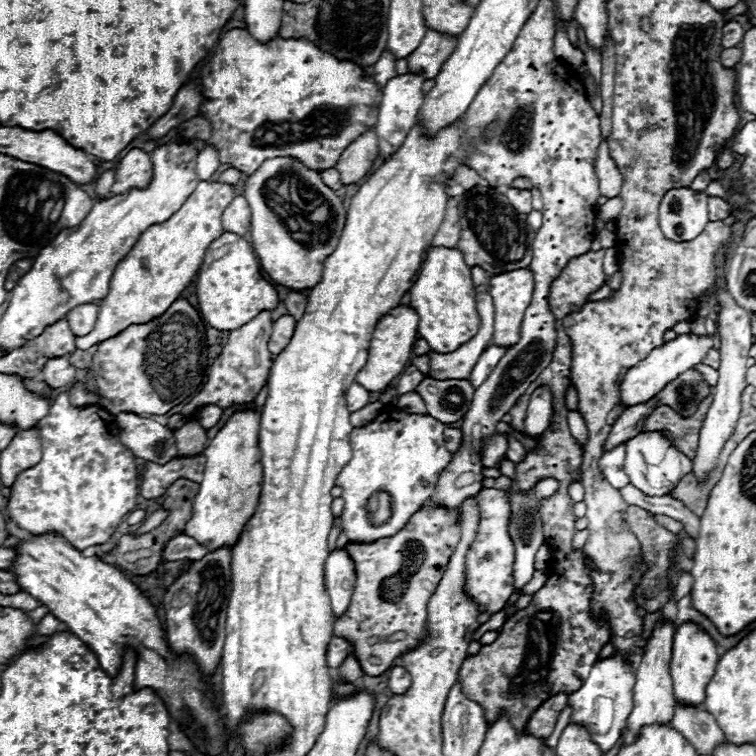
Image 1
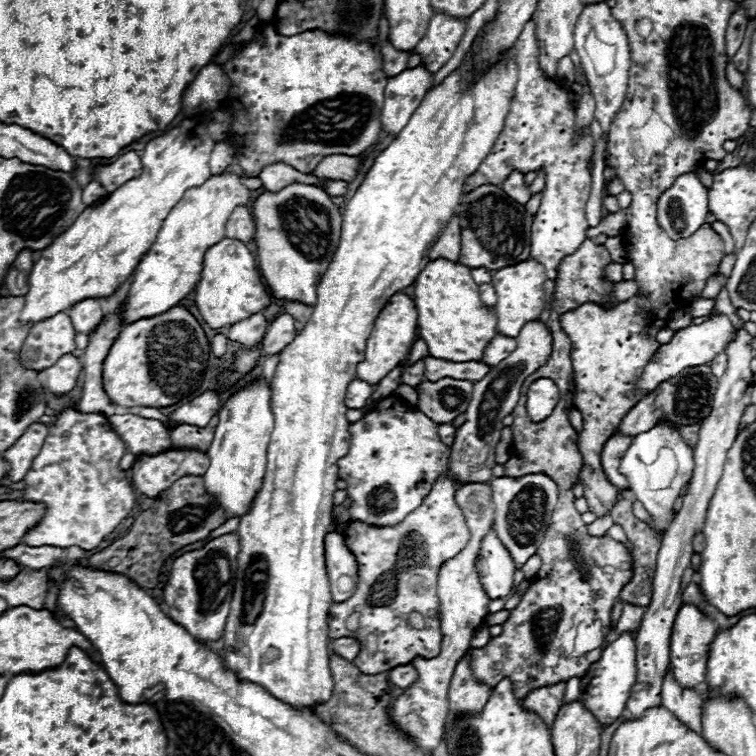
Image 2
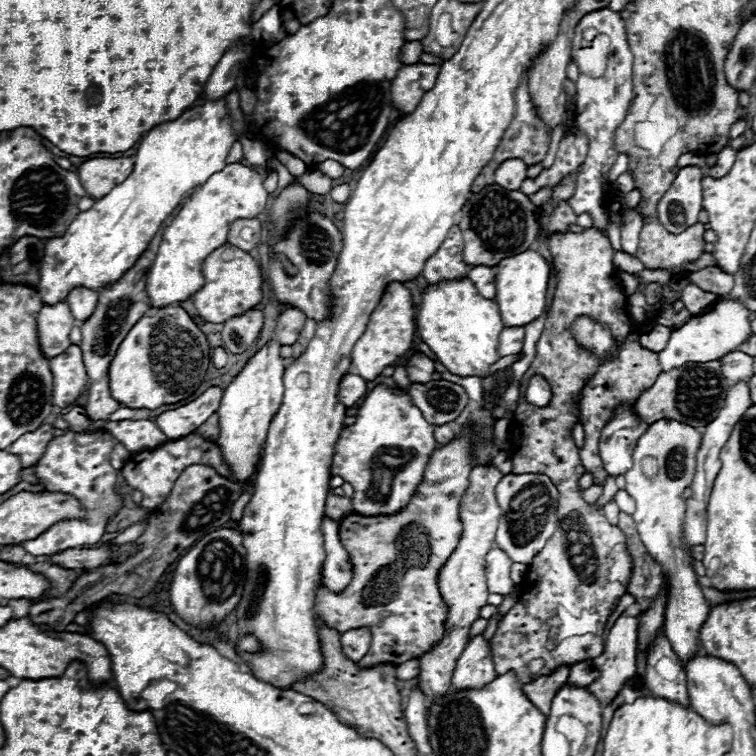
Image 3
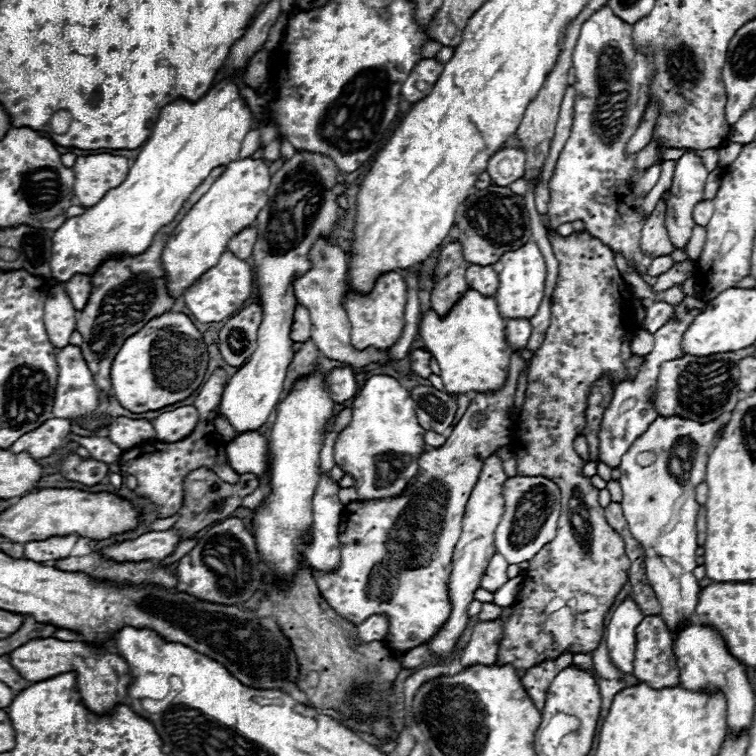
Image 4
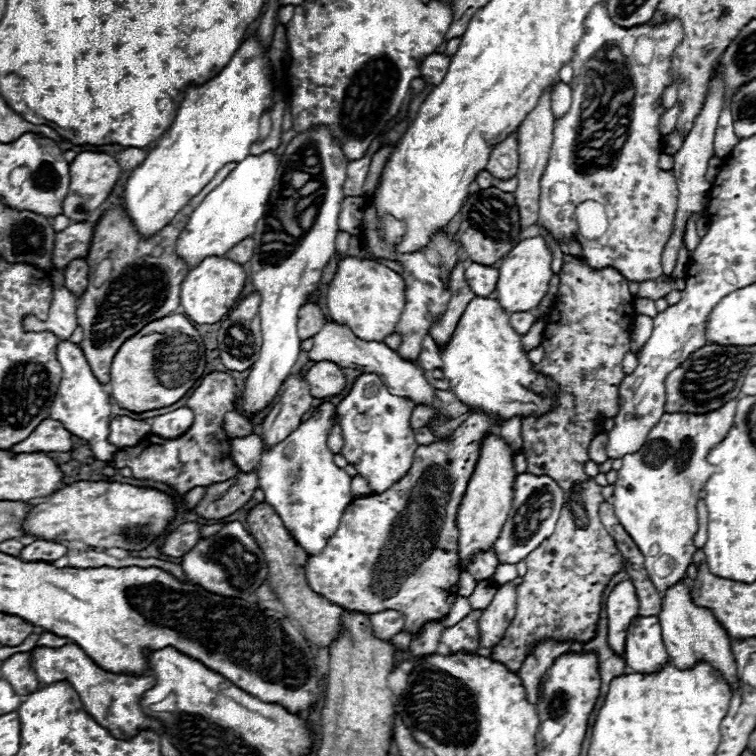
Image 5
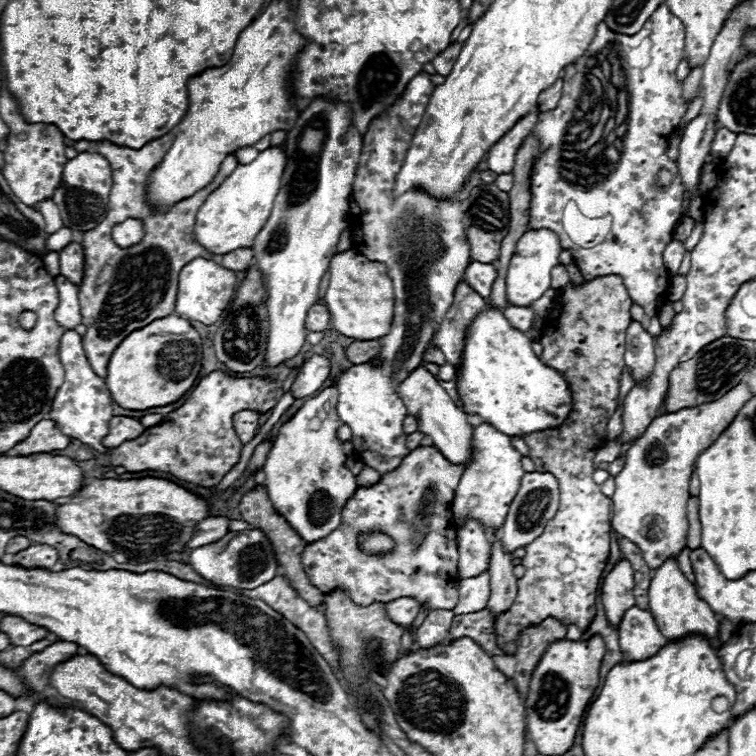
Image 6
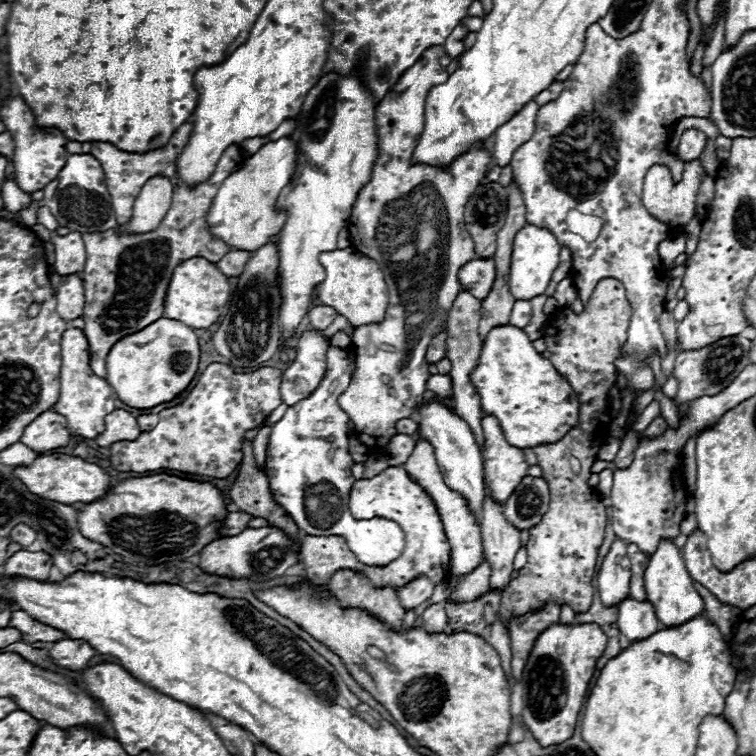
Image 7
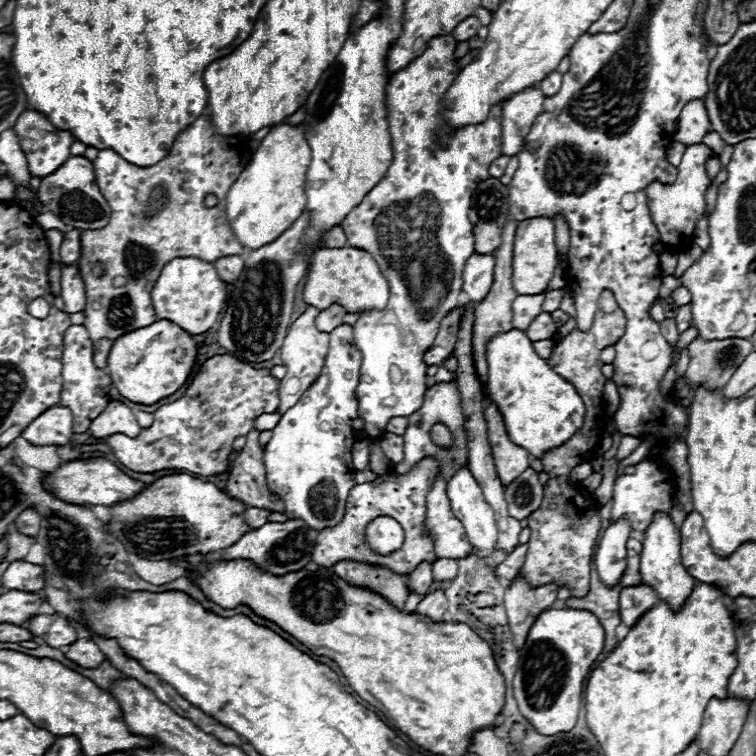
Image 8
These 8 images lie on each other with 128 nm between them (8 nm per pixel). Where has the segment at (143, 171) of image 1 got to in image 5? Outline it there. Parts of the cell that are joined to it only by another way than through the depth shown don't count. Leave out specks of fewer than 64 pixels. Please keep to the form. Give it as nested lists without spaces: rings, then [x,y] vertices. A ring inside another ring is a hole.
[[[80,152],[74,162],[70,162],[70,190],[64,198],[64,204],[62,204],[62,210],[64,214],[74,220],[74,222],[80,222],[80,220],[86,220],[88,214],[92,214],[94,210],[98,210],[106,198],[110,196],[110,192],[114,190],[118,178],[120,178],[120,166],[116,162],[114,156],[110,154],[96,154],[96,152]]]

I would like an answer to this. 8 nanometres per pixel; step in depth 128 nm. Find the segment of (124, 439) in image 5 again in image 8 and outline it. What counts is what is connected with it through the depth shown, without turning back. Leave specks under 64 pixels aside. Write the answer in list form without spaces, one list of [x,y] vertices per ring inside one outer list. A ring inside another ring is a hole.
[[[110,402],[106,410],[96,420],[92,420],[90,432],[94,438],[106,438],[112,434],[136,438],[140,434],[140,426],[128,406],[124,406],[122,402]]]

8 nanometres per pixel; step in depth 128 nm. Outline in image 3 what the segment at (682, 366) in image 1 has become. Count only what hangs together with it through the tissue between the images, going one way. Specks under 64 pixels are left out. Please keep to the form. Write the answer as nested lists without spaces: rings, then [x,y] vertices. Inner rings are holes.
[[[718,300],[706,314],[690,318],[684,326],[672,332],[666,348],[658,352],[658,362],[660,362],[662,372],[682,366],[684,362],[712,362],[712,360],[722,358],[728,352],[734,352],[752,334],[750,314],[752,312],[746,310],[740,302]]]

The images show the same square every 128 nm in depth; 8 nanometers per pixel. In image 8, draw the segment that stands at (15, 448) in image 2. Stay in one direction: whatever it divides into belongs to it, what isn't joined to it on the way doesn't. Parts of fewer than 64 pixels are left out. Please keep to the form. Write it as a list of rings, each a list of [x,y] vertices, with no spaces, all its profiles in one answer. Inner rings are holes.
[[[52,406],[22,432],[30,444],[38,446],[64,446],[72,438],[72,414],[64,406]]]

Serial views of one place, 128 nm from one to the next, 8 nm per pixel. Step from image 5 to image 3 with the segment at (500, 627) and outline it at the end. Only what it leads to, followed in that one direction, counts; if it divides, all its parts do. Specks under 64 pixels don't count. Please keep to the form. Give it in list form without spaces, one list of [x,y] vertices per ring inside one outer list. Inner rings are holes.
[[[474,636],[456,662],[452,686],[454,690],[484,688],[494,678],[496,678],[496,672],[490,660],[488,640],[484,640],[482,636]]]

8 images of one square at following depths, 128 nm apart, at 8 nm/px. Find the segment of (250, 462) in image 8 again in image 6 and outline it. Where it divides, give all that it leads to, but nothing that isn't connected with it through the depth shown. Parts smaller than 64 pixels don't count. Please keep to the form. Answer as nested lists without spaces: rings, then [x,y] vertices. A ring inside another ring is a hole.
[[[242,412],[242,414],[234,416],[234,430],[236,430],[238,438],[244,444],[250,442],[256,436],[256,432],[258,432],[258,418],[260,418],[258,412]],[[260,486],[260,488],[244,494],[244,498],[242,498],[242,502],[240,502],[240,514],[242,514],[242,518],[244,518],[252,528],[262,530],[262,532],[266,534],[266,538],[272,542],[272,550],[274,550],[274,556],[276,556],[276,560],[278,560],[280,574],[288,578],[290,586],[298,592],[298,596],[302,596],[310,606],[324,606],[324,594],[322,594],[320,590],[316,590],[316,588],[308,582],[308,578],[306,578],[306,574],[304,574],[304,570],[302,570],[302,564],[300,564],[300,556],[302,556],[302,552],[304,552],[306,542],[304,542],[304,540],[294,532],[294,528],[274,510],[274,506],[272,506],[272,502],[270,502],[264,486]]]

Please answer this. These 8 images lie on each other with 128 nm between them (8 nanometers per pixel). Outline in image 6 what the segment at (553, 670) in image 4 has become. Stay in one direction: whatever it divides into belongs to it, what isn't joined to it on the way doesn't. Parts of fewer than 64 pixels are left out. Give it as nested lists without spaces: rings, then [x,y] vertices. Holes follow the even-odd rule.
[[[546,618],[542,624],[520,632],[520,636],[516,640],[518,648],[514,654],[516,662],[518,662],[518,670],[514,674],[514,684],[524,698],[528,696],[532,670],[538,666],[546,648],[554,640],[562,640],[562,638],[566,638],[566,626],[562,622],[558,622],[556,618]]]

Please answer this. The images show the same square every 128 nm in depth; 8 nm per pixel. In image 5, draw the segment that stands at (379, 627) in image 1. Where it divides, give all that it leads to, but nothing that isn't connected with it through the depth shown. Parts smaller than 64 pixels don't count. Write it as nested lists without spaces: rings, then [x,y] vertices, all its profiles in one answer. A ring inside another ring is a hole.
[[[544,320],[534,322],[532,328],[530,328],[530,332],[528,332],[526,336],[522,336],[522,346],[524,346],[526,352],[530,352],[532,348],[540,346],[540,342],[542,342],[542,332],[544,332]],[[470,410],[468,418],[454,430],[454,434],[446,442],[440,440],[416,448],[412,468],[398,484],[382,494],[354,498],[346,506],[340,528],[328,540],[324,552],[320,556],[308,556],[306,580],[310,588],[332,604],[338,604],[350,612],[374,614],[380,610],[400,610],[400,614],[404,614],[402,630],[412,634],[418,634],[426,622],[442,620],[450,612],[458,596],[458,506],[474,474],[482,440],[496,426],[500,426],[500,422],[494,422],[480,410]]]

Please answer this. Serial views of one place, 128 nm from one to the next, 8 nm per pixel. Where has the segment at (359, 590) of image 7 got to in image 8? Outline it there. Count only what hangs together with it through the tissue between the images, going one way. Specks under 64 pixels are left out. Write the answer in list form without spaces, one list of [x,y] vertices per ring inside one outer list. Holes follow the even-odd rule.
[[[354,560],[336,562],[334,572],[352,586],[364,586],[364,588],[370,588],[372,592],[384,596],[398,610],[404,608],[404,602],[408,596],[404,576],[398,576],[386,568],[374,568],[370,564],[362,564],[362,562],[354,562]]]

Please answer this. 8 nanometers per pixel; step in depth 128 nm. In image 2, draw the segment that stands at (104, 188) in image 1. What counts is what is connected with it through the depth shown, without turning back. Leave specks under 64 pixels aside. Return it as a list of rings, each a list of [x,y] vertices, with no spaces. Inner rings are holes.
[[[92,180],[92,182],[84,188],[84,204],[86,204],[86,206],[94,206],[96,202],[102,202],[100,198],[104,198],[104,196],[108,196],[108,192],[106,192],[104,186],[102,186],[100,182],[96,182],[96,180]]]

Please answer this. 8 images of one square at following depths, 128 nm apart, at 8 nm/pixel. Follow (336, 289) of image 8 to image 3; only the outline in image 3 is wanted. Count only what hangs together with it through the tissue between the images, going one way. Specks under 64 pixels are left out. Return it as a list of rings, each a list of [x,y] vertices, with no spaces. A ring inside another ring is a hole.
[[[392,282],[386,288],[380,304],[372,312],[364,334],[354,344],[354,350],[352,350],[352,366],[354,366],[356,374],[362,376],[366,382],[376,380],[386,366],[392,366],[402,354],[406,354],[412,348],[414,332],[416,332],[416,322],[414,322],[414,302],[412,302],[412,294],[410,294],[408,288],[404,288],[404,284]]]

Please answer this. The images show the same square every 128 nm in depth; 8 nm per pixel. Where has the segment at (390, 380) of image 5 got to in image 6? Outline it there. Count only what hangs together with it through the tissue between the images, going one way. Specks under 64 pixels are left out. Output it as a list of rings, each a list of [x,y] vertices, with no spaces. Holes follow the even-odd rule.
[[[418,366],[408,378],[404,378],[398,386],[398,396],[404,400],[408,412],[418,418],[420,432],[432,438],[432,444],[450,460],[452,464],[466,464],[472,450],[472,432],[474,428],[468,424],[466,414],[450,400],[444,392],[436,376],[432,376],[426,366]]]

